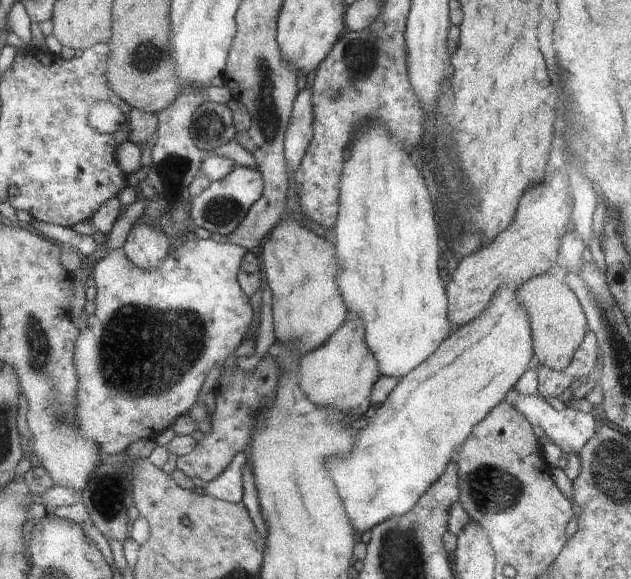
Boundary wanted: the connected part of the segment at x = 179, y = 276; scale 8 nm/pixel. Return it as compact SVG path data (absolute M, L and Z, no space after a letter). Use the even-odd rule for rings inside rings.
M198 239L187 241L173 249L171 256L158 268L146 268L133 264L124 248L112 250L109 255L102 259L93 271L97 284L96 312L90 317L88 327L81 332L77 342L76 360L80 369L80 425L88 437L94 437L103 446L105 457L122 456L138 441L144 439L156 439L164 429L173 429L180 417L188 417L196 405L200 405L200 395L204 393L204 379L208 371L216 363L226 362L230 355L234 355L234 349L238 349L242 335L250 329L252 321L252 305L250 299L243 293L238 285L238 267L247 251L238 245L227 242L216 242L210 239Z

